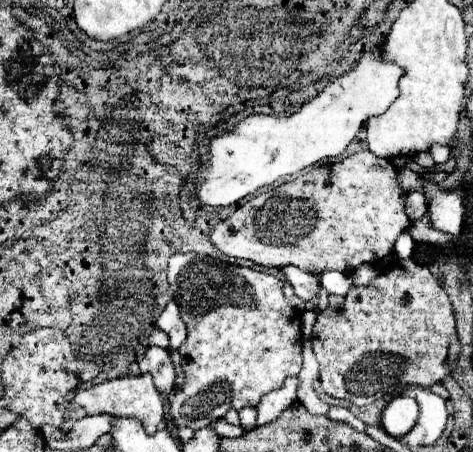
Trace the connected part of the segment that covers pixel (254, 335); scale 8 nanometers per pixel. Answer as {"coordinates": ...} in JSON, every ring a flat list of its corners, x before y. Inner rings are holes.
{"coordinates":[[212,258,212,268,208,268,208,262,194,262,194,278,168,278,172,290,174,290,174,298,176,298,176,304,180,308,180,314,182,314,182,320,186,322,188,326,188,338,184,342,184,346,180,348,180,356,182,356,182,368,184,368,184,374,186,374,186,386,184,390,176,390,170,398,170,412,172,412,172,420,176,426,186,426,186,428,192,428,192,430,200,430,204,426,208,426,208,422,214,422,218,418,224,416,224,412,228,408,234,408,234,410,242,410,246,407,256,407,260,398,272,390,278,390,286,378,290,376,298,376,300,372,300,366,302,366,302,316,300,316,300,310,292,308,286,298,284,298,284,284,274,278,272,274,268,272,260,272,260,270,254,270,254,268,248,268,248,266,234,266,234,264,226,264,218,258]]}

